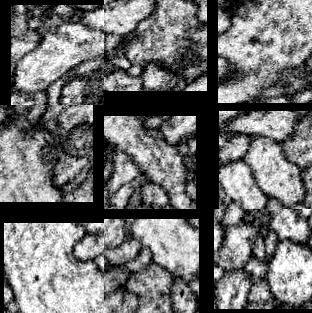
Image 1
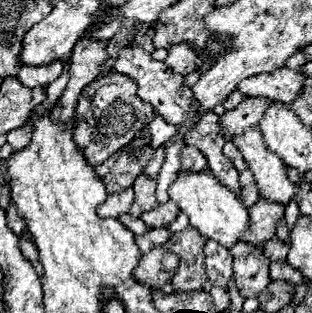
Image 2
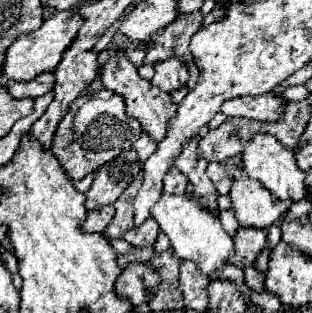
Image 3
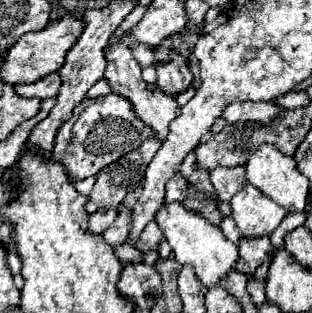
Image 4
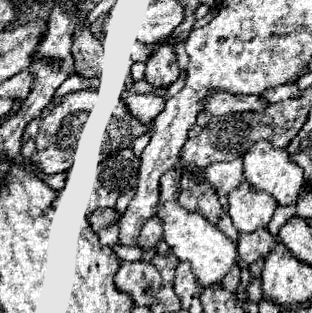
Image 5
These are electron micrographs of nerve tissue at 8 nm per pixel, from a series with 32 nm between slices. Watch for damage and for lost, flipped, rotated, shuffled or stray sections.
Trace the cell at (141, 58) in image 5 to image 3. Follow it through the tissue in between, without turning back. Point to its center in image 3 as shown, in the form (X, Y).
(136, 53)

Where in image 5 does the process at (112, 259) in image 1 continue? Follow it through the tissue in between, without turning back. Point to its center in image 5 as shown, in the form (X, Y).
(151, 234)

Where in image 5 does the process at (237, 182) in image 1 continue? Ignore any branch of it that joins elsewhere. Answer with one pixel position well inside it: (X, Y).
(249, 211)

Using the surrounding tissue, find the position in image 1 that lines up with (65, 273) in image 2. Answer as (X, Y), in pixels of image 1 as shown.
(42, 312)

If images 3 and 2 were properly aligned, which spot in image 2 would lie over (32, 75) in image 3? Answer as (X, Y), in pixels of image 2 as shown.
(45, 62)

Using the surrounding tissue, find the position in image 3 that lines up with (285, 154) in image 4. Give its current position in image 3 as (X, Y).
(282, 146)

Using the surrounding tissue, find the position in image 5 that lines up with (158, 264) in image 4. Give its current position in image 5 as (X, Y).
(154, 261)

